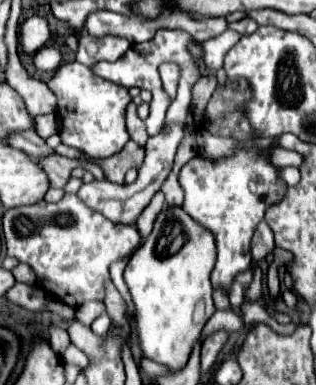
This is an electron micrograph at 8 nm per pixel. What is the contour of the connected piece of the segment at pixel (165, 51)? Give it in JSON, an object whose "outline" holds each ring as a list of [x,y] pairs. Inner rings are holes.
{"outline":[[[159,28],[157,34],[155,34],[149,42],[143,42],[143,50],[141,50],[139,44],[133,44],[117,62],[99,62],[97,66],[93,66],[93,72],[95,72],[97,76],[105,78],[105,80],[119,82],[121,86],[127,86],[127,88],[137,86],[137,88],[149,90],[149,92],[153,94],[151,114],[149,114],[149,118],[145,120],[149,136],[155,136],[155,134],[161,130],[163,122],[180,123],[187,126],[186,117],[191,101],[191,88],[193,88],[193,84],[203,76],[199,64],[193,60],[191,52],[189,52],[189,44],[191,44],[191,42],[193,42],[193,38],[191,38],[185,30],[167,30],[167,28]],[[161,62],[173,62],[173,64],[179,66],[177,95],[170,106],[169,98],[165,96],[165,92],[163,92],[163,88],[161,88],[161,78],[159,78],[159,64],[161,64]]]}

